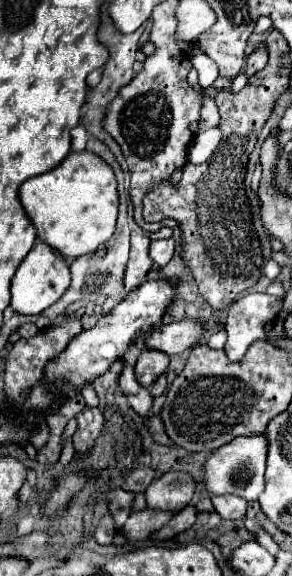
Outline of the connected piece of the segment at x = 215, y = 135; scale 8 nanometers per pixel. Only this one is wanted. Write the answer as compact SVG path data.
M214 127L198 134L189 147L188 162L192 164L205 162L212 156L222 138L222 132L219 127Z

